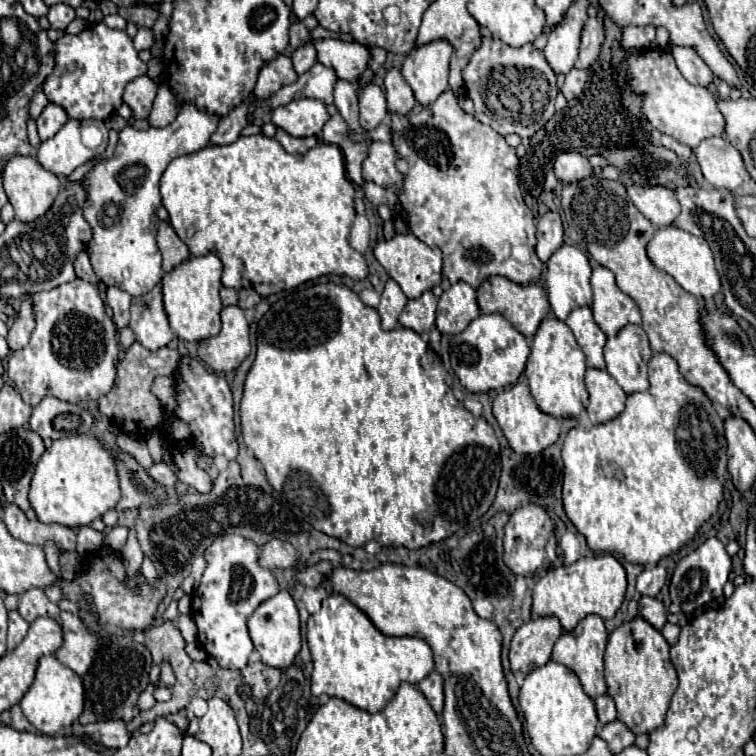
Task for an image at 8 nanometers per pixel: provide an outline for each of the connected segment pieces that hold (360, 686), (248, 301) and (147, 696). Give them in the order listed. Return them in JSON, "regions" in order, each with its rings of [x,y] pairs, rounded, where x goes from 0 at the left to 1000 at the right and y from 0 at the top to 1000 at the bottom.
{"regions":[[[[437,786],[421,812],[407,820],[407,854],[414,877],[413,918],[452,923],[484,942],[503,942],[532,902],[553,905],[574,886],[571,860],[558,844],[521,844],[505,839],[489,817],[458,788]]],[[[320,381],[315,389],[317,389],[317,399],[315,399],[315,405],[317,405],[320,410],[325,410],[325,407],[336,407],[336,405],[344,399],[344,392],[339,389],[336,381]]],[[[198,905],[198,907],[185,918],[185,923],[183,923],[183,937],[185,937],[185,939],[196,939],[196,937],[201,937],[201,934],[206,931],[206,926],[204,926],[204,921],[201,921],[204,910],[206,910],[206,907]]]]}

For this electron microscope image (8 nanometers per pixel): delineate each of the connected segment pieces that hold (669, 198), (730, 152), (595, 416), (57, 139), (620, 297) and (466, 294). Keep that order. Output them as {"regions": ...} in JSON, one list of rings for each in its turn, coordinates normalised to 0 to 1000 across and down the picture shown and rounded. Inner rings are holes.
{"regions":[[[[831,246],[831,259],[865,302],[886,299],[897,288],[897,265],[892,254],[878,246]]],[[[955,180],[934,183],[918,201],[931,235],[944,249],[963,249],[971,254],[992,238],[979,201]]],[[[778,487],[772,495],[772,508],[780,521],[778,550],[783,561],[799,561],[802,556],[812,556],[823,545],[828,519],[802,489]]],[[[90,159],[77,172],[74,180],[69,180],[66,185],[53,190],[50,212],[61,225],[66,225],[77,233],[93,233],[98,228],[98,222],[103,222],[106,217],[116,214],[119,209],[135,204],[140,198],[140,190],[143,190],[143,169],[135,159],[114,159],[114,161]],[[114,164],[130,167],[138,177],[138,185],[127,198],[119,198],[108,190],[106,175],[108,175],[108,167],[114,167]]],[[[791,352],[788,357],[783,357],[783,384],[786,423],[802,439],[804,447],[815,444],[828,429],[849,426],[844,402],[815,378],[812,362],[804,354]]],[[[603,373],[587,384],[579,399],[577,431],[585,442],[606,442],[632,418],[635,407],[630,399],[630,384],[616,373]]]]}

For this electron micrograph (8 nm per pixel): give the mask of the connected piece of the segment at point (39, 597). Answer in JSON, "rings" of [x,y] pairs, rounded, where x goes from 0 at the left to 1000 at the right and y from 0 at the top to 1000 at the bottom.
{"rings":[[[40,778],[26,788],[26,799],[24,799],[24,810],[29,812],[29,817],[34,823],[45,823],[53,815],[63,815],[77,820],[79,815],[79,804],[74,799],[69,799],[56,778]]]}

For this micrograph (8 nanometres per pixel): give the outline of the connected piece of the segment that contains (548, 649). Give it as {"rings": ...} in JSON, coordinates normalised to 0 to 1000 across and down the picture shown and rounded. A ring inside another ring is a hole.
{"rings":[[[706,817],[690,825],[675,849],[675,884],[680,892],[698,892],[728,873],[735,847],[743,841],[738,817]]]}

